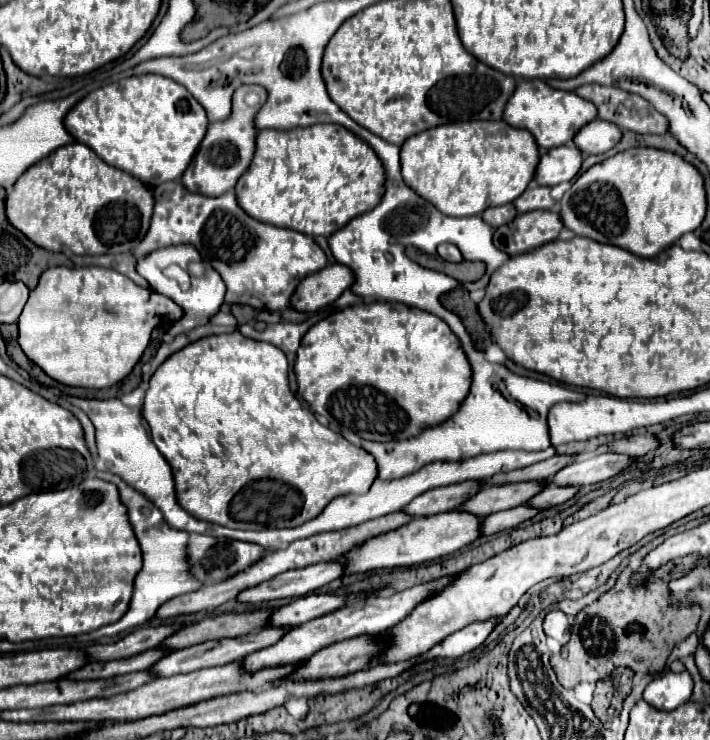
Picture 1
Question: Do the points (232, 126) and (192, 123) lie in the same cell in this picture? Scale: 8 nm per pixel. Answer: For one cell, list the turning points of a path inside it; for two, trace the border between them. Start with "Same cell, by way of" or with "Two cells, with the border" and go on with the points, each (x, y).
Two cells, with the border (181, 180), (184, 172), (188, 169), (189, 163), (192, 163), (193, 155), (196, 155), (200, 147), (201, 139), (204, 139), (208, 131), (209, 123)

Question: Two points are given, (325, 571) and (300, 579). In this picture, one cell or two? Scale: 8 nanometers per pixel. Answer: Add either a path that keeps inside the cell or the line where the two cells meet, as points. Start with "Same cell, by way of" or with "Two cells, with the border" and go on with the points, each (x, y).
Same cell, by way of (312, 580)

